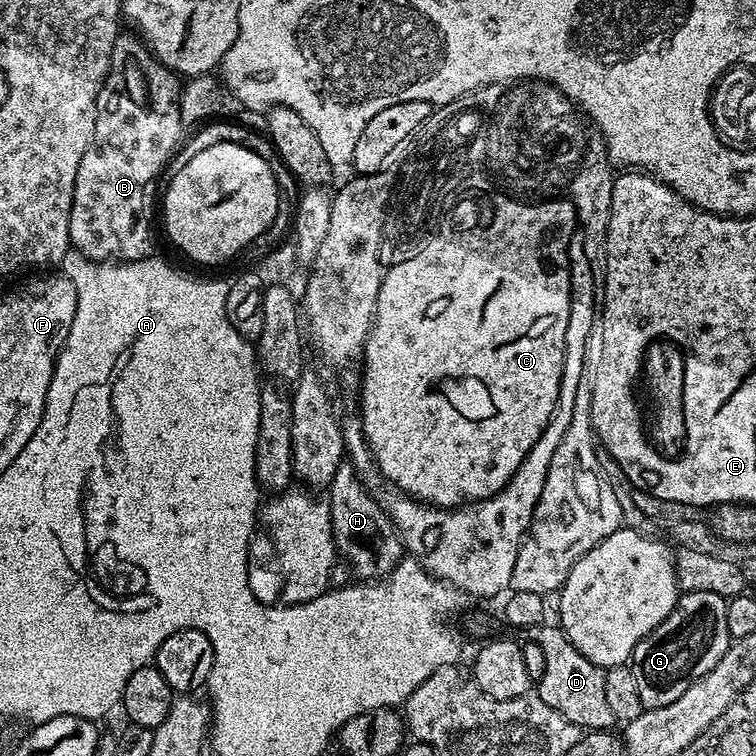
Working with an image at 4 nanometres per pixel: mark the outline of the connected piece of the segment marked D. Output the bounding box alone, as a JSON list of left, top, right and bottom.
[527,622,617,732]

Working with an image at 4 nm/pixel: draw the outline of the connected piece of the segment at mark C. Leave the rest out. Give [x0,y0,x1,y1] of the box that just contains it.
[358,198,578,508]

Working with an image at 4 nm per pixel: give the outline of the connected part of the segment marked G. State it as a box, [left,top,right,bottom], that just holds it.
[630,592,730,708]

